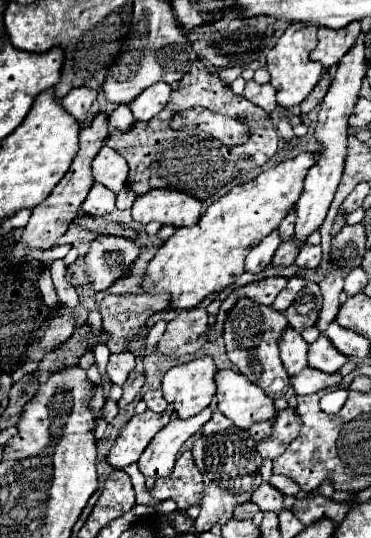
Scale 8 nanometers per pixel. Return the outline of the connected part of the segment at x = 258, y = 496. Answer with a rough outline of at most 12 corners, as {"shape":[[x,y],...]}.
{"shape":[[261,483],[251,501],[261,511],[281,511],[283,493]]}

